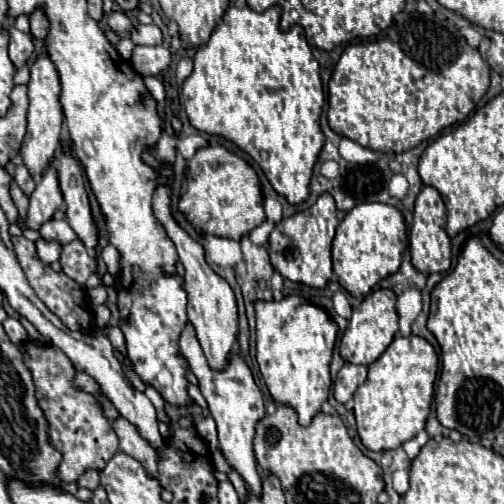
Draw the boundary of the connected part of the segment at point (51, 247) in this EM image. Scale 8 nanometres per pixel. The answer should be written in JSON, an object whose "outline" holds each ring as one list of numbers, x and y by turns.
{"outline":[[39,239,37,241,37,253,39,253,39,259,43,263,55,263,55,261,59,261,61,245,59,243,47,243,47,241]]}

